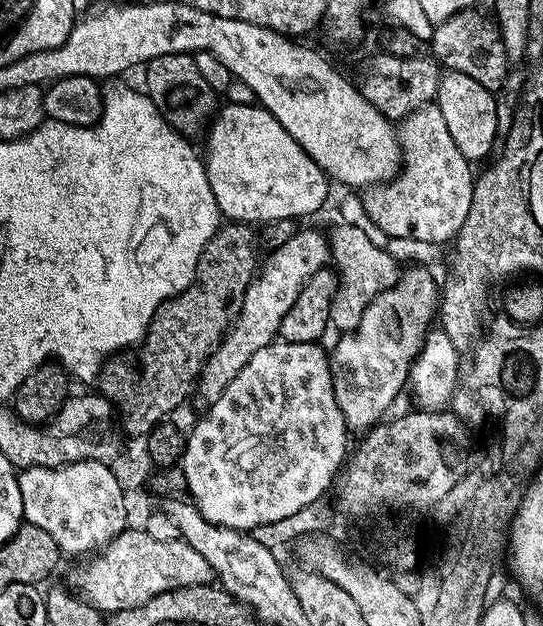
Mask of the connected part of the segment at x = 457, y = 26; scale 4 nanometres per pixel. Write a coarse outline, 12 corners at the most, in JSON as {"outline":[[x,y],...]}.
{"outline":[[451,17],[429,34],[442,67],[498,92],[507,53],[490,17]]}

